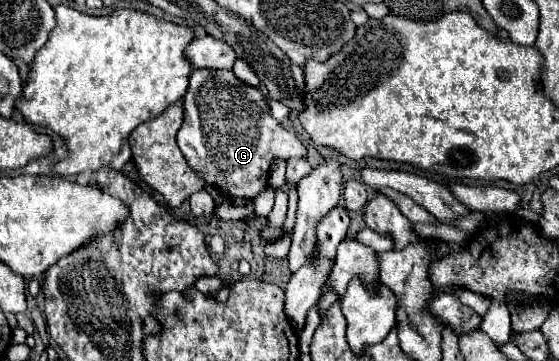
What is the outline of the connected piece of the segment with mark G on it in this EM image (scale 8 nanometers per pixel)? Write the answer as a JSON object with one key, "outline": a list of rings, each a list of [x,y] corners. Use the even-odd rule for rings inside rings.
{"outline":[[[197,68],[191,74],[177,146],[207,184],[215,184],[231,198],[247,200],[267,188],[269,166],[275,158],[305,156],[301,140],[271,116],[267,96],[259,88],[237,80],[231,70],[213,72],[209,68]]]}

